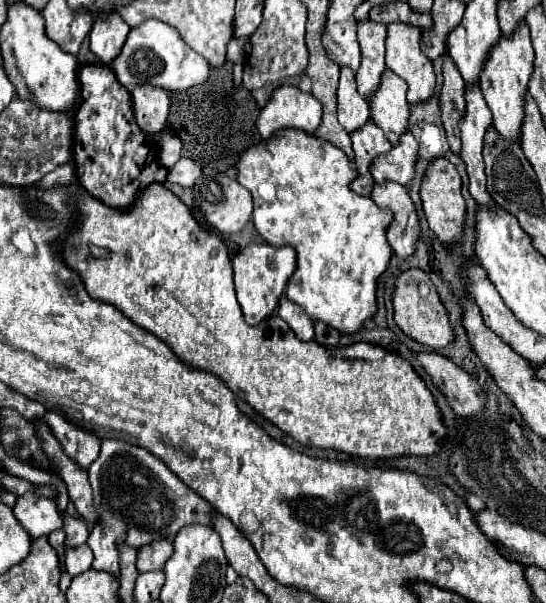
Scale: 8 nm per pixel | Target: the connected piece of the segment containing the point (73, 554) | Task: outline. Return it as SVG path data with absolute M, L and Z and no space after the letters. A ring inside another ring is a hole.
M86 543L78 545L78 547L66 547L64 557L66 557L66 569L72 577L78 575L78 573L88 571L92 567L92 559L94 559L92 551Z

